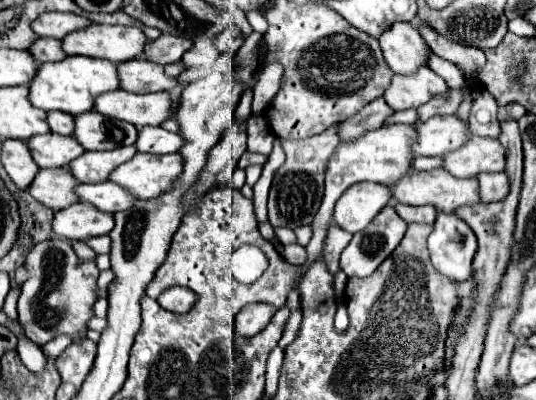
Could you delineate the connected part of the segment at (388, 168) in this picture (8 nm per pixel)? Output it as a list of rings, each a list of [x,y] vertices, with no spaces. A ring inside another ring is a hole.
[[[394,124],[394,126],[382,126],[374,132],[368,132],[352,142],[340,142],[338,150],[332,154],[332,158],[328,160],[328,170],[326,170],[326,194],[322,200],[322,206],[312,222],[312,238],[306,246],[306,262],[298,266],[298,278],[294,280],[294,286],[290,288],[288,296],[286,296],[286,308],[296,310],[300,308],[300,282],[306,274],[306,270],[312,266],[314,260],[318,260],[318,256],[322,254],[322,246],[324,246],[324,238],[326,238],[326,230],[332,224],[332,216],[334,216],[334,204],[336,200],[342,196],[342,192],[356,184],[356,182],[378,182],[384,186],[392,186],[394,182],[398,182],[398,178],[404,178],[406,174],[412,172],[412,162],[414,162],[414,154],[410,150],[410,146],[414,144],[416,138],[416,128],[414,126],[406,126],[406,124]]]

